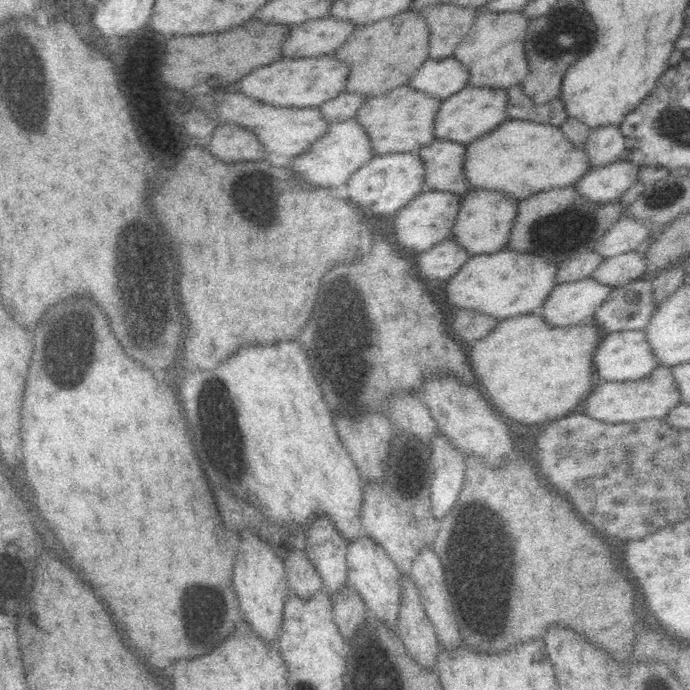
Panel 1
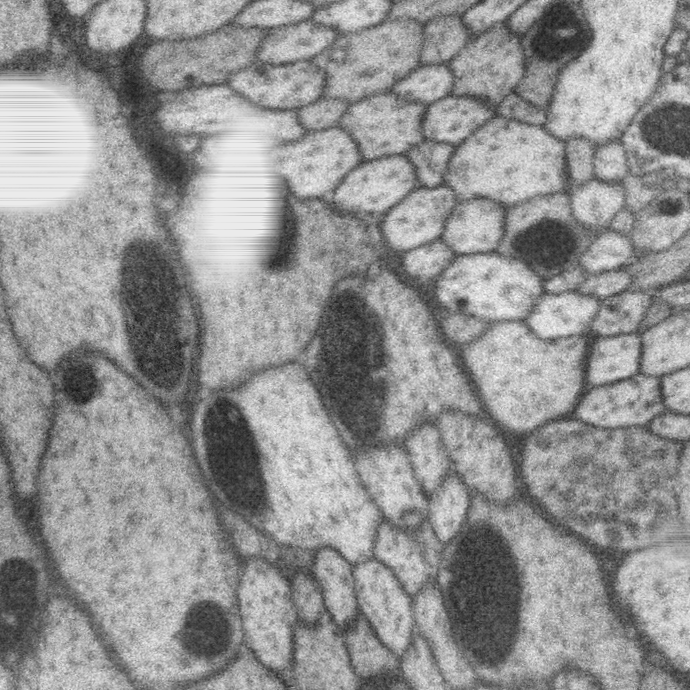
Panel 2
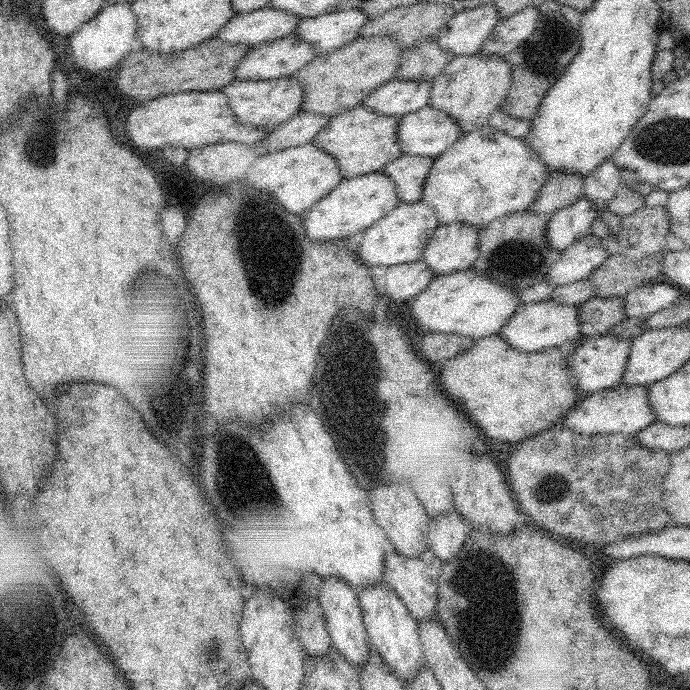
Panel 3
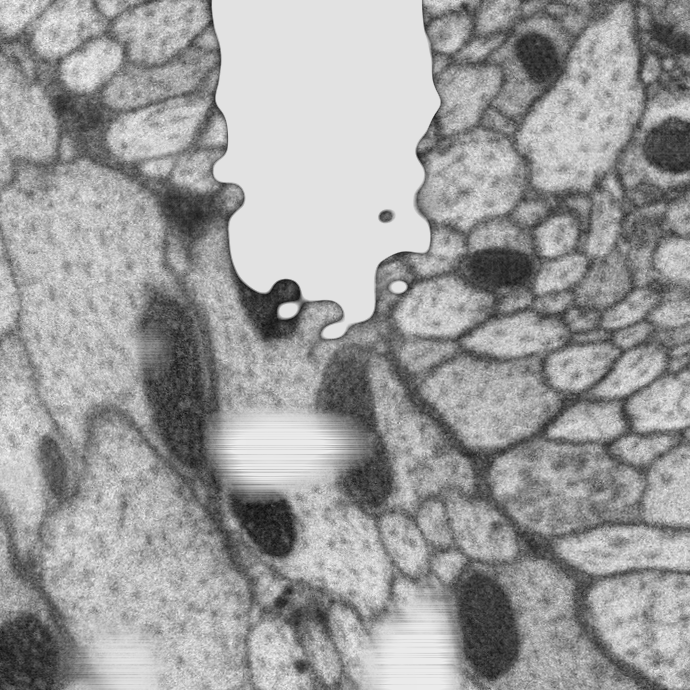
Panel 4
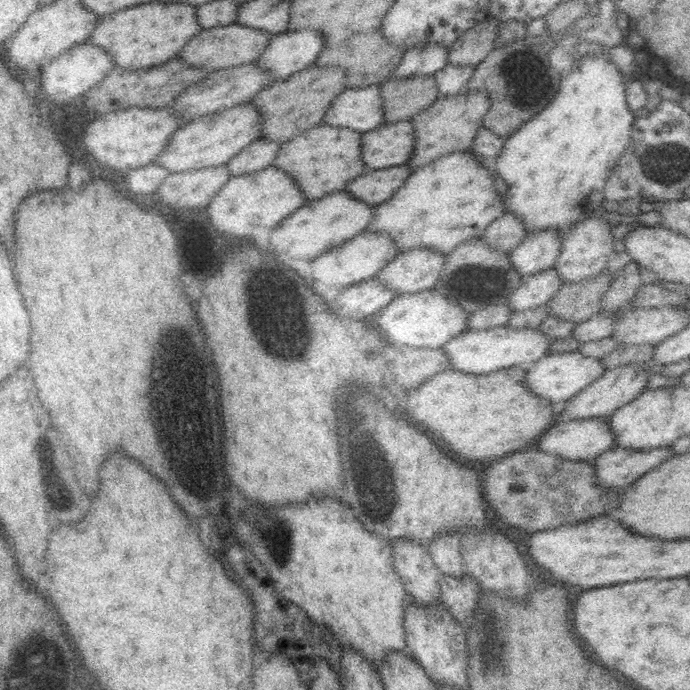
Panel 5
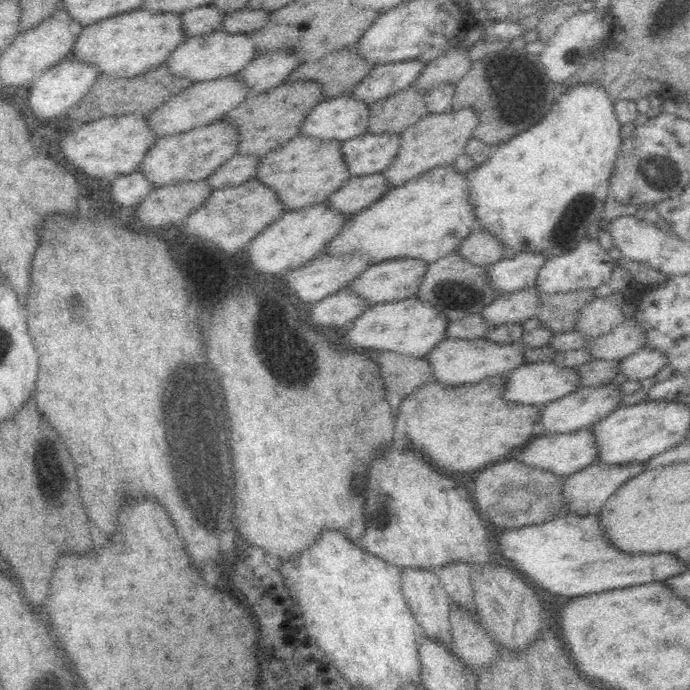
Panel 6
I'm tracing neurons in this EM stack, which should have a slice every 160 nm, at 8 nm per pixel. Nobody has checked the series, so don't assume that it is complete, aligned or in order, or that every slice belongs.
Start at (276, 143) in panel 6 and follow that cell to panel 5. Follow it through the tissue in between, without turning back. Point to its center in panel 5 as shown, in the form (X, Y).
(289, 106)

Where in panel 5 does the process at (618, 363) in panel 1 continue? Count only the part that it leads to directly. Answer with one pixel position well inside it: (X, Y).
(557, 378)

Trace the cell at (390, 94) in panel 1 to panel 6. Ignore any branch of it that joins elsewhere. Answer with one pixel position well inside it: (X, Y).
(304, 172)

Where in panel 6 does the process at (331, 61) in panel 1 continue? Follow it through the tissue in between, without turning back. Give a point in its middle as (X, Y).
(192, 157)

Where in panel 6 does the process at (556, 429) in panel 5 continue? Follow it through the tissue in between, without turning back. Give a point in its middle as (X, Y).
(565, 454)

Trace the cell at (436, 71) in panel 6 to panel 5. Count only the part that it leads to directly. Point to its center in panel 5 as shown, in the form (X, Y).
(470, 49)

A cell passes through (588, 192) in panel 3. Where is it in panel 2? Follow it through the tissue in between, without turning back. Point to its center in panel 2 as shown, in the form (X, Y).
(611, 162)

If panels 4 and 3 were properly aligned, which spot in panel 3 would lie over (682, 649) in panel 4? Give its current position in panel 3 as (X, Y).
(685, 648)

